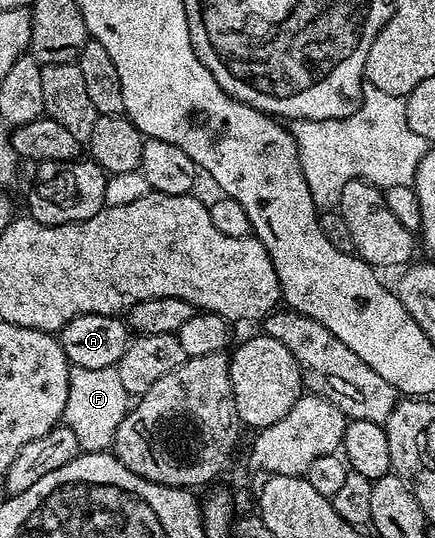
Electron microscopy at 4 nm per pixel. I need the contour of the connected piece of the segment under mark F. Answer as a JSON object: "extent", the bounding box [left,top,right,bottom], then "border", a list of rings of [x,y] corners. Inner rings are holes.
{"extent":[63,367,131,453],"border":[[[73,367],[69,372],[69,392],[63,416],[64,426],[75,433],[78,448],[85,453],[101,453],[112,448],[119,425],[131,410],[131,397],[123,389],[116,369],[83,369]]]}

